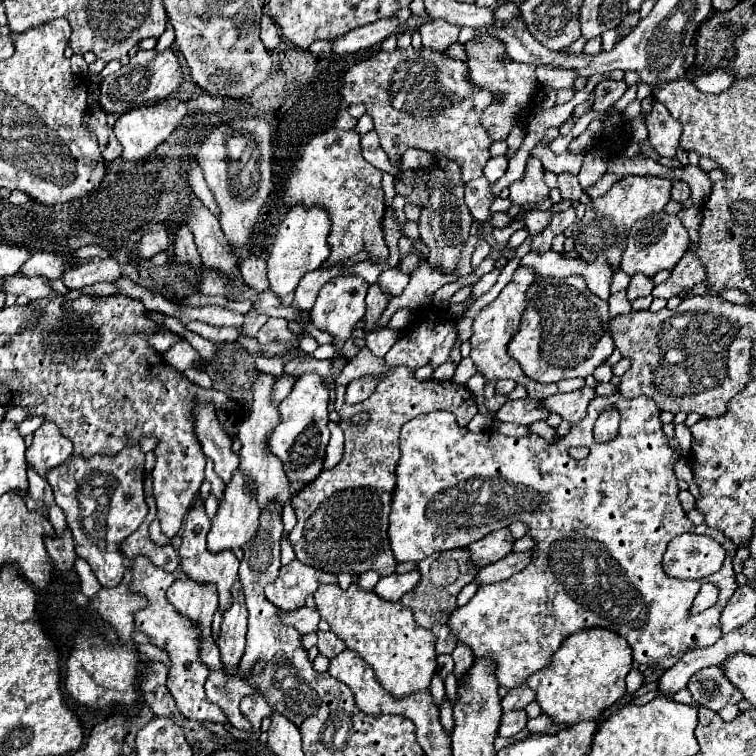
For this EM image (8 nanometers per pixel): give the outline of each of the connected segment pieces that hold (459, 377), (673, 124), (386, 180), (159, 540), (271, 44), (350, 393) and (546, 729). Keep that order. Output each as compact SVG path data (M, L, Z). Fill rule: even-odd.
M466 357L456 365L452 379L458 381L458 383L466 383L474 373L476 373L476 365L474 365L474 361L470 361L470 357Z
M654 101L654 107L646 117L646 127L650 129L650 143L656 143L656 151L662 157L674 159L676 149L680 147L682 125L666 111L662 103Z
M383 172L382 177L382 189L384 191L384 199L385 199L385 205L387 207L392 206L392 201L396 195L395 189L394 189L394 180L395 177L391 175L390 173Z
M158 520L151 522L149 526L149 533L150 538L154 541L154 543L156 543L156 545L164 546L170 544L170 539L161 532Z
M262 15L262 31L260 31L260 37L262 37L262 41L264 41L264 45L268 47L268 49L276 49L278 45L280 45L280 41L282 41L282 37L280 37L280 31L278 31L278 25L274 23L274 19L270 19L268 15Z
M368 375L368 377L358 377L354 379L348 387L346 387L346 401L348 405L356 405L362 403L366 397L372 395L372 391L376 389L376 385L380 383L380 375Z
M538 715L536 719L528 719L528 727L530 733L558 733L562 729L562 725L554 725L554 721L548 715Z

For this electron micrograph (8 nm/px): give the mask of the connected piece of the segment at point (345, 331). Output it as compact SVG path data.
M340 275L340 277L334 277L330 279L322 289L320 289L320 295L316 299L316 305L314 309L310 311L310 323L314 327L318 327L320 331L326 331L334 337L332 345L336 349L334 357L332 357L332 369L344 369L344 365L348 363L346 357L342 355L342 347L344 343L352 337L352 331L354 331L354 325L362 319L364 311L366 311L366 303L364 303L364 297L366 297L366 291L368 291L368 283L362 279L362 277L354 277L354 275Z

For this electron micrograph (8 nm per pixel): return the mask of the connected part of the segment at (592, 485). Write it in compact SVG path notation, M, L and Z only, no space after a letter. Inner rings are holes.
M620 393L594 397L586 417L572 423L568 435L556 439L556 443L548 443L536 433L526 437L508 437L498 431L472 433L458 427L452 413L432 411L404 423L400 431L400 451L402 457L396 467L398 481L388 529L398 563L420 563L432 553L468 547L472 541L508 527L514 521L522 521L528 527L528 535L536 539L534 549L530 551L532 561L526 569L512 575L508 581L480 587L470 603L454 609L448 619L448 627L460 643L468 645L476 657L490 657L496 663L494 675L502 687L514 689L516 685L526 683L532 673L550 667L556 649L560 649L572 633L584 629L612 629L634 649L634 661L658 669L670 669L688 651L710 647L722 637L718 619L738 587L736 575L732 577L736 545L732 551L732 541L728 541L724 533L708 529L708 525L694 525L686 517L678 501L678 479L672 471L674 459L662 431L660 409L650 397L640 395L624 399ZM608 407L620 409L622 419L618 435L608 443L596 443L592 427L598 413ZM570 447L588 447L590 455L586 459L574 459L568 453ZM684 531L710 535L724 545L728 557L718 573L712 573L702 581L676 581L666 575L662 567L666 543ZM702 583L714 583L720 589L718 603L716 607L692 615L690 607Z

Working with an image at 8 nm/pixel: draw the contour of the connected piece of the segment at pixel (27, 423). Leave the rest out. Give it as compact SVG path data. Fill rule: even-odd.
M33 417L26 419L18 425L18 431L22 437L34 433L44 422L43 417Z

